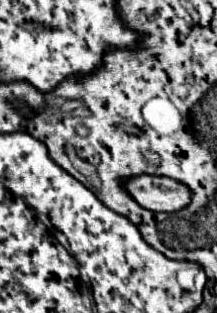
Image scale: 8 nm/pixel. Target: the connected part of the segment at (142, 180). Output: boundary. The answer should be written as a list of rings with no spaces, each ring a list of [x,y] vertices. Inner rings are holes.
[[[140,175],[126,183],[130,195],[150,211],[174,213],[190,205],[192,193],[180,181],[160,175]]]

